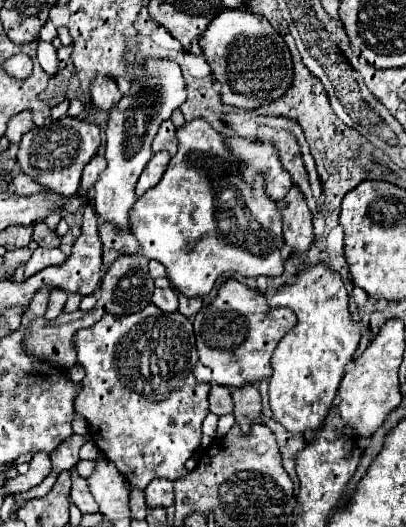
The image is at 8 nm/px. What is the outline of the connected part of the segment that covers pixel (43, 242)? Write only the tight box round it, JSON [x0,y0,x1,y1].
[33,222,59,248]

